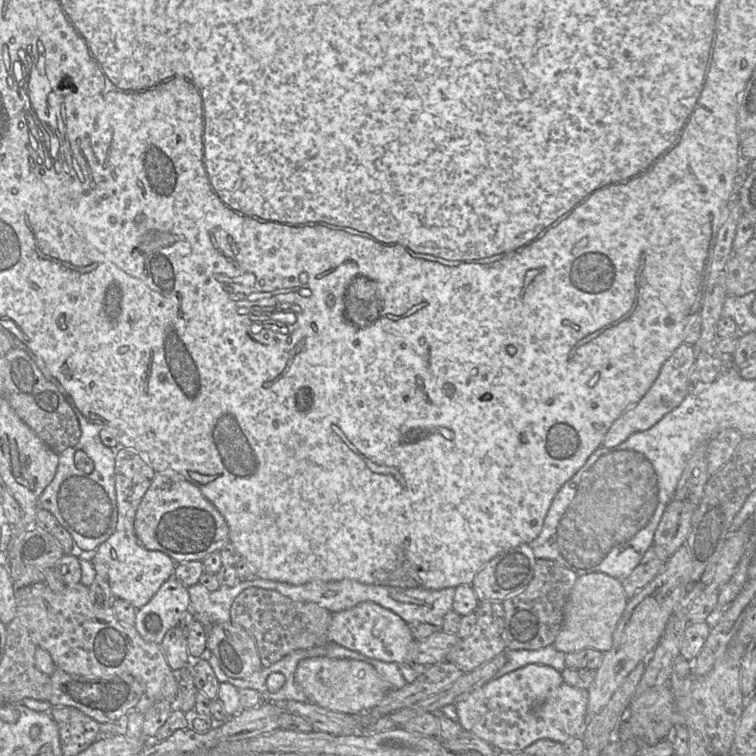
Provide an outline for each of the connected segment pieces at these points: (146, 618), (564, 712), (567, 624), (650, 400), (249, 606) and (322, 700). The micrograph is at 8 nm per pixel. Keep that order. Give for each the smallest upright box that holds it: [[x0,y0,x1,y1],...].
[[134,577,189,645],[455,664,588,752],[552,572,628,655],[603,343,695,447],[230,587,332,667],[295,657,391,715]]

